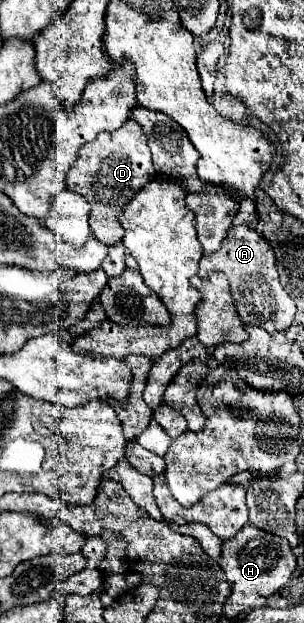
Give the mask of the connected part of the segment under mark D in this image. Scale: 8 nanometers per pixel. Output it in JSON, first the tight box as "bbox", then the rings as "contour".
{"bbox":[67,118,155,246],"contour":[[[127,118],[119,130],[101,132],[93,142],[85,144],[79,150],[79,158],[75,160],[75,164],[67,174],[67,188],[87,198],[87,202],[93,206],[89,218],[93,236],[99,242],[113,246],[121,242],[125,234],[119,216],[123,214],[129,200],[153,178],[153,174],[155,170],[153,170],[147,138],[141,126],[135,120]]]}

